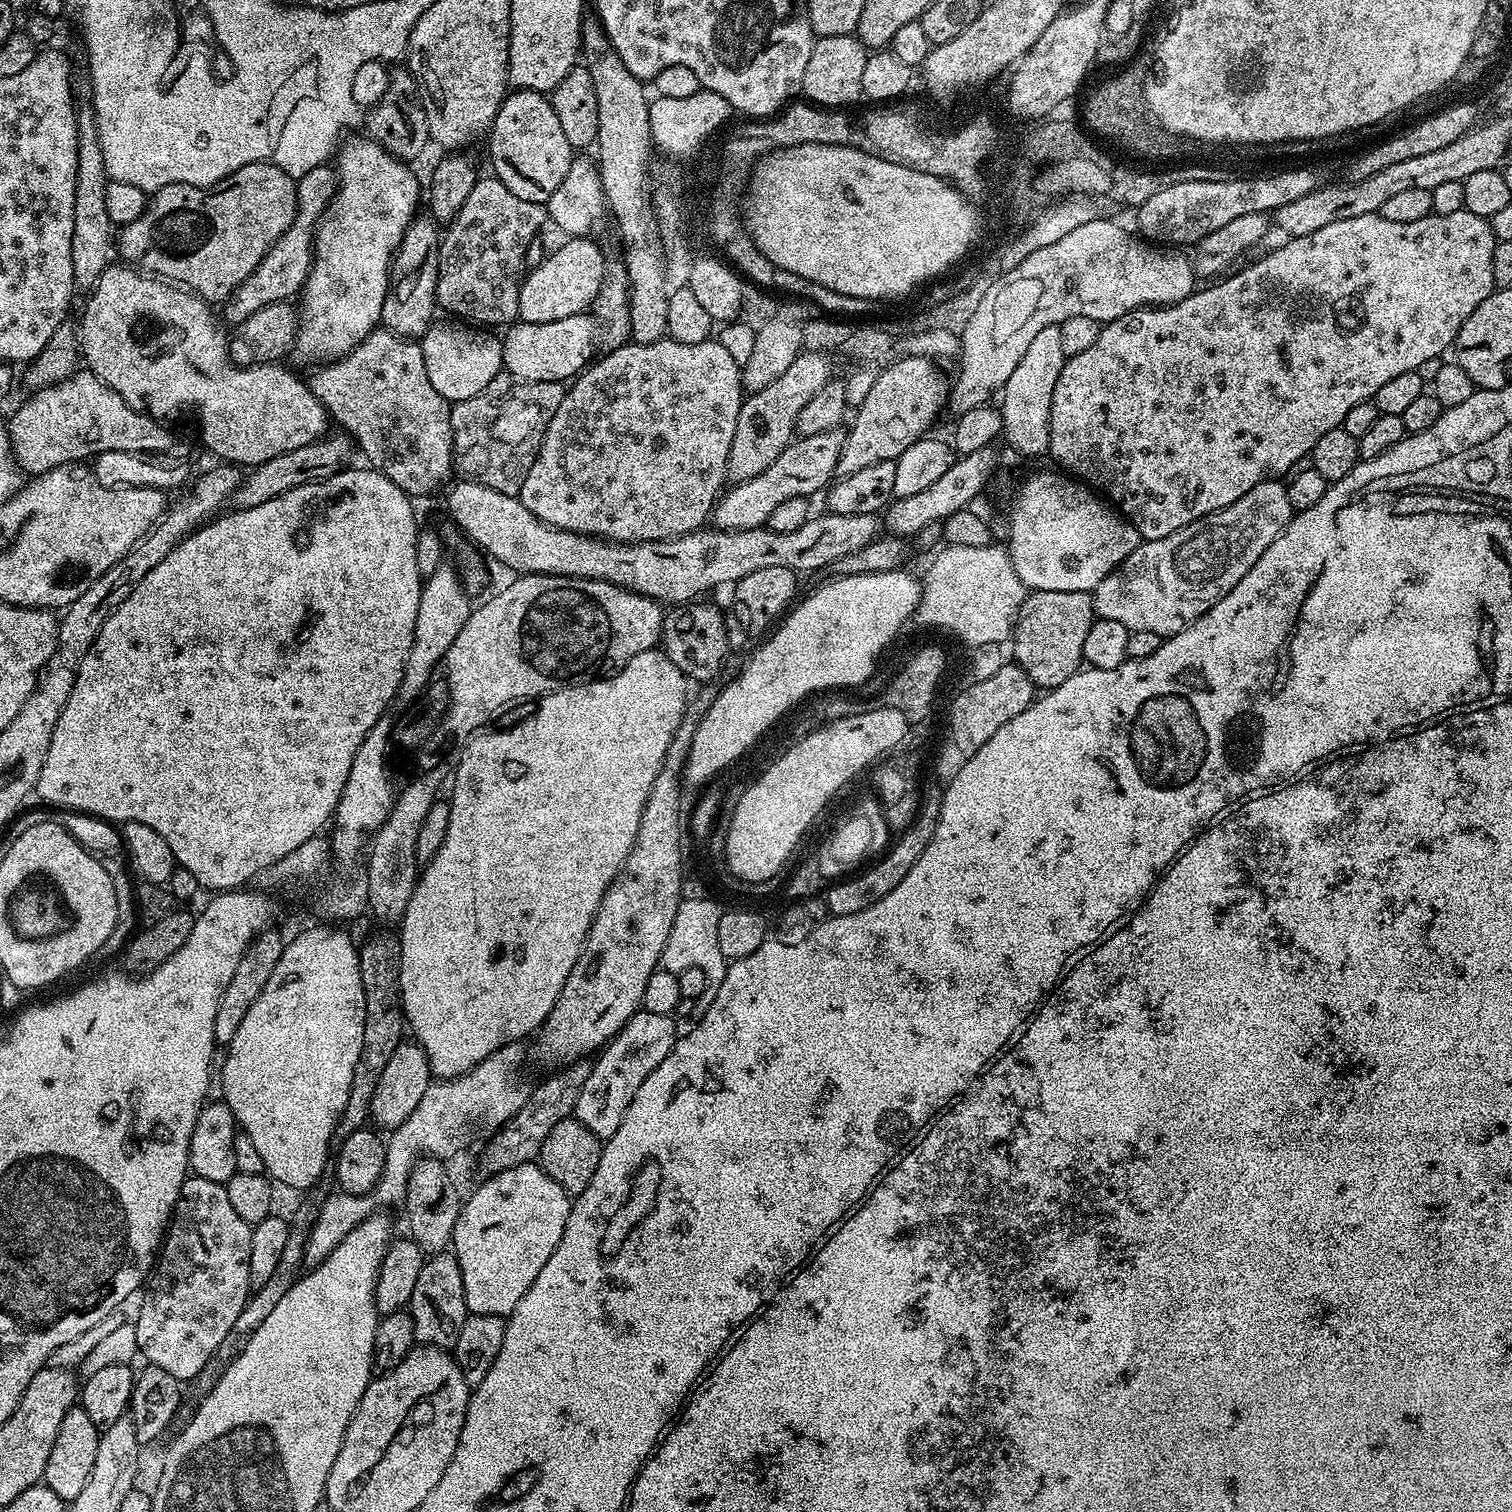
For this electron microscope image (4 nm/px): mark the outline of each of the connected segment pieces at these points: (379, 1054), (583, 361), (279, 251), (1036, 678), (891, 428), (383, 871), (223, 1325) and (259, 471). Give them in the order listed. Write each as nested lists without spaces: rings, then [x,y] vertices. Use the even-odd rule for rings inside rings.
[[[369,935],[359,945],[362,990],[366,994],[366,1026],[362,1030],[362,1054],[358,1054],[358,1066],[354,1066],[354,1082],[350,1082],[350,1098],[344,1107],[340,1121],[336,1123],[337,1141],[365,1127],[370,1116],[370,1102],[374,1098],[374,1086],[382,1078],[382,1069],[390,1062],[394,1050],[406,1036],[404,1004],[400,1000],[400,942],[395,935]],[[364,1119],[366,1121],[364,1121]]]
[[[588,314],[541,324],[516,322],[505,332],[508,333],[502,336],[503,367],[507,375],[534,382],[571,381],[593,359],[592,347],[595,349],[598,344],[598,328],[593,317]]]
[[[327,163],[320,164],[314,170],[298,177],[294,222],[290,222],[290,228],[274,242],[274,246],[270,246],[270,250],[262,258],[262,262],[258,262],[254,274],[250,274],[250,278],[246,278],[246,282],[238,285],[235,292],[223,301],[222,308],[224,308],[225,316],[223,319],[229,325],[241,324],[246,318],[250,318],[250,314],[262,310],[262,306],[291,301],[293,299],[291,296],[295,292],[297,295],[303,289],[308,272],[312,268],[316,223],[320,221],[321,214],[332,201],[337,187],[335,167],[329,166]]]
[[[1074,590],[1029,591],[1025,595],[1016,623],[1012,629],[1010,656],[1019,664],[1032,683],[1040,690],[1056,688],[1066,678],[1081,671],[1084,655],[1082,645],[1086,642],[1086,633],[1090,630],[1096,616],[1096,607],[1092,604],[1092,592]]]
[[[901,355],[901,360],[893,359],[876,373],[876,381],[869,387],[866,400],[855,409],[852,429],[847,429],[842,448],[842,458],[838,458],[836,476],[849,476],[854,470],[874,466],[874,462],[895,460],[936,420],[936,415],[945,411],[950,380],[940,373],[941,366],[935,359],[926,356]]]
[[[431,770],[423,774],[416,774],[404,789],[395,793],[392,809],[382,822],[382,826],[371,837],[368,856],[368,884],[367,907],[384,924],[399,925],[400,919],[406,914],[406,906],[410,902],[410,894],[416,885],[418,875],[418,830],[422,827],[422,821],[426,814],[430,814],[430,806],[437,803],[436,791],[440,788],[440,776]],[[417,867],[417,868],[416,868]]]
[[[195,1174],[182,1182],[158,1259],[146,1281],[140,1313],[134,1317],[139,1355],[147,1363],[162,1366],[182,1382],[192,1382],[210,1362],[250,1295],[252,1230],[253,1225],[242,1222],[235,1212],[225,1185]]]
[[[343,430],[334,432],[321,436],[308,446],[298,446],[298,450],[286,450],[286,454],[278,454],[278,458],[270,458],[255,465],[249,471],[252,473],[249,476],[247,473],[233,490],[231,507],[239,510],[250,506],[262,506],[262,502],[270,502],[270,498],[278,498],[278,494],[286,494],[286,490],[294,490],[294,486],[306,486],[330,478],[336,472],[343,472],[349,467],[351,460],[348,459],[351,458],[352,452],[354,453],[354,440]]]

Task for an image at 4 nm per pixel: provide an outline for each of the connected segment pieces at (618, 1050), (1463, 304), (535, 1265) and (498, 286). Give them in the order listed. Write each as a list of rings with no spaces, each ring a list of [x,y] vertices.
[[[638,1011],[630,1017],[620,1029],[619,1034],[612,1037],[604,1045],[602,1051],[592,1060],[592,1069],[586,1082],[582,1082],[582,1092],[578,1094],[575,1119],[586,1126],[594,1135],[607,1138],[622,1126],[622,1118],[634,1102],[634,1094],[638,1094],[638,1086],[646,1082],[646,1074],[670,1054],[670,1050],[676,1045],[678,1031],[677,1021],[672,1016],[662,1014],[650,1014],[646,1011]]]
[[[1467,210],[1446,214],[1445,216],[1433,214],[1426,218],[1418,218],[1418,222],[1392,222],[1390,218],[1380,215],[1379,212],[1362,214],[1362,218],[1346,218],[1342,222],[1330,222],[1330,226],[1322,226],[1322,230],[1314,230],[1314,234],[1293,236],[1285,239],[1285,241],[1285,244],[1278,245],[1273,252],[1266,253],[1261,260],[1256,260],[1253,264],[1246,265],[1241,272],[1236,272],[1233,276],[1225,275],[1223,277],[1225,280],[1221,284],[1212,284],[1209,288],[1202,290],[1200,288],[1194,291],[1191,296],[1178,301],[1176,304],[1140,307],[1133,312],[1126,313],[1125,316],[1105,323],[1098,334],[1098,342],[1094,342],[1094,346],[1090,346],[1090,350],[1082,350],[1082,354],[1074,354],[1064,361],[1064,369],[1062,374],[1058,374],[1058,386],[1054,386],[1054,398],[1050,402],[1050,446],[1048,447],[1048,452],[1050,456],[1053,456],[1061,464],[1059,467],[1065,473],[1079,478],[1083,483],[1095,489],[1097,493],[1107,497],[1118,509],[1120,515],[1136,527],[1138,534],[1144,540],[1166,538],[1166,534],[1174,534],[1174,530],[1182,530],[1182,526],[1190,526],[1190,522],[1194,522],[1206,514],[1214,514],[1218,510],[1238,502],[1238,498],[1242,498],[1242,494],[1246,494],[1258,482],[1287,477],[1301,463],[1299,460],[1303,456],[1305,459],[1311,453],[1314,442],[1318,442],[1318,438],[1322,438],[1322,434],[1327,434],[1329,430],[1334,430],[1343,425],[1346,418],[1346,410],[1371,401],[1379,388],[1386,382],[1390,382],[1390,378],[1398,378],[1398,374],[1417,371],[1422,366],[1422,362],[1427,362],[1429,358],[1434,358],[1435,356],[1443,357],[1445,355],[1444,351],[1447,348],[1449,351],[1455,345],[1456,335],[1462,326],[1462,322],[1466,322],[1466,318],[1470,318],[1470,314],[1474,314],[1476,307],[1487,296],[1492,295],[1497,287],[1497,282],[1494,278],[1494,250],[1498,243],[1496,235],[1492,232],[1491,223],[1485,217]]]
[[[533,1162],[503,1168],[485,1179],[472,1192],[469,1200],[460,1205],[458,1222],[454,1222],[451,1251],[462,1270],[462,1290],[466,1294],[466,1306],[474,1315],[496,1315],[507,1318],[522,1302],[522,1294],[534,1286],[534,1278],[542,1266],[554,1254],[558,1242],[562,1242],[562,1230],[566,1230],[566,1218],[570,1218],[572,1200],[568,1192],[545,1174],[539,1163]]]
[[[495,175],[477,179],[474,190],[462,202],[462,210],[447,225],[440,242],[440,261],[438,262],[438,286],[436,303],[441,309],[449,312],[452,318],[459,318],[473,326],[508,326],[518,317],[518,294],[522,273],[525,271],[524,259],[527,246],[532,239],[541,235],[540,227],[546,224],[545,205],[526,202],[518,194],[510,194],[504,183]]]

